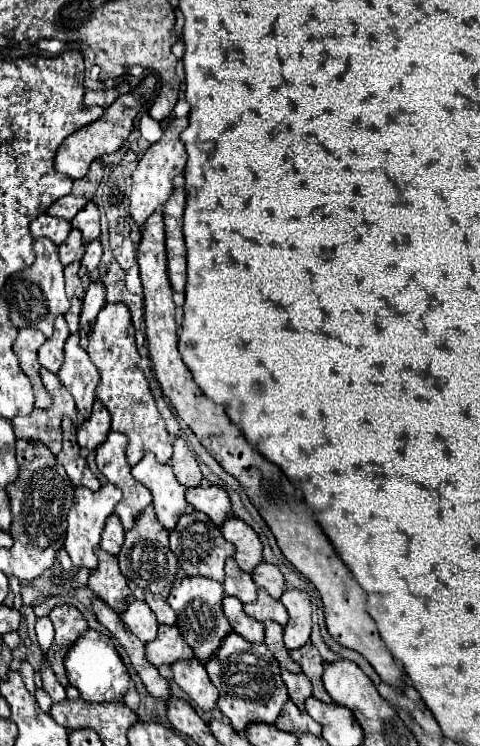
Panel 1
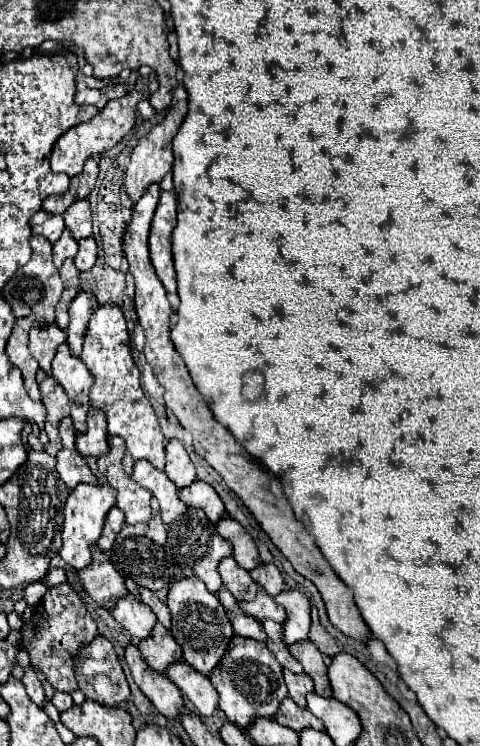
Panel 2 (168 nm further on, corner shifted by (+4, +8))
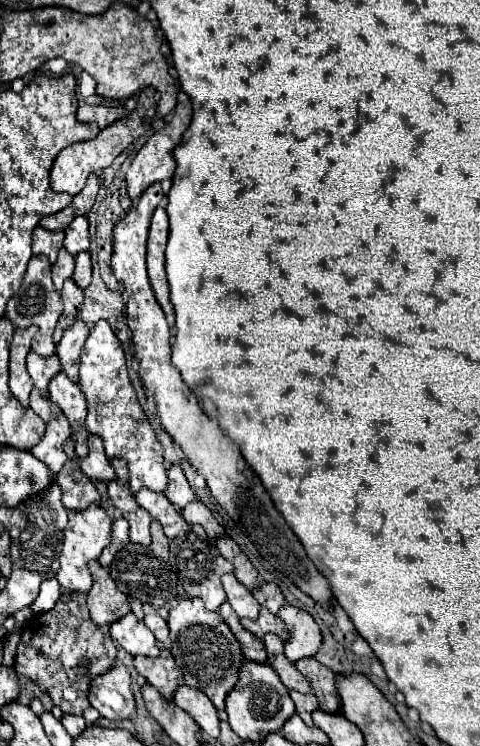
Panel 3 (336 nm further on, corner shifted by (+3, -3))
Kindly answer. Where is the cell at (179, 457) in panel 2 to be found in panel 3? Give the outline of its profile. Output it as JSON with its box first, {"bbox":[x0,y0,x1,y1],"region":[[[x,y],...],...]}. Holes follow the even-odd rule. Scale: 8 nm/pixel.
{"bbox":[164,463,196,509],"region":[[[178,463],[170,465],[170,469],[168,469],[168,489],[164,493],[176,505],[176,509],[182,509],[196,499],[192,487],[190,487],[186,475],[184,475],[182,465],[178,465]]]}

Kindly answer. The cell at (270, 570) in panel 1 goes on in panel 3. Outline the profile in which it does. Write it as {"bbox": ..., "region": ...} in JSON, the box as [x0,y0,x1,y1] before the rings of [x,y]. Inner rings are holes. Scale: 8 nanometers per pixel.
{"bbox":[252,583,286,613],"region":[[[276,583],[260,585],[258,589],[252,591],[252,595],[262,607],[266,607],[272,613],[278,613],[286,605],[286,599],[284,599],[284,595],[282,595],[282,591],[280,591],[280,587]]]}

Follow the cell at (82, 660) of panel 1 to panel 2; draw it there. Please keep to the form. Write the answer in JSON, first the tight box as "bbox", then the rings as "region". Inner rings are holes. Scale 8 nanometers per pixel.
{"bbox":[75,636,129,708],"region":[[[97,636],[89,646],[85,646],[81,650],[81,656],[77,656],[75,666],[77,672],[85,674],[85,678],[97,678],[97,684],[79,684],[79,690],[87,698],[97,700],[109,708],[129,700],[129,684],[125,680],[113,644],[107,638]]]}

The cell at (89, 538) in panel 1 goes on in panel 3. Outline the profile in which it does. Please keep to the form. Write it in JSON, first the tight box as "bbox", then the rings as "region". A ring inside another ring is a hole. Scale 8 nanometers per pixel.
{"bbox":[56,505,112,591],"region":[[[90,505],[82,511],[68,511],[68,525],[64,529],[64,541],[60,551],[60,571],[56,579],[68,591],[88,591],[92,587],[92,577],[88,571],[88,561],[98,559],[102,549],[110,543],[110,525],[112,517],[100,505]]]}

